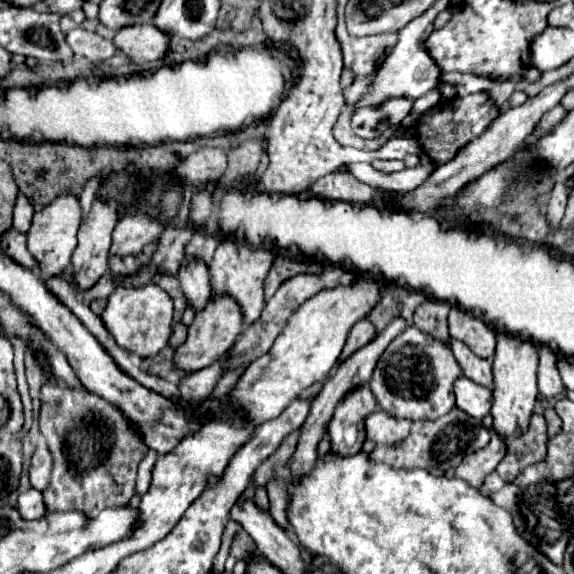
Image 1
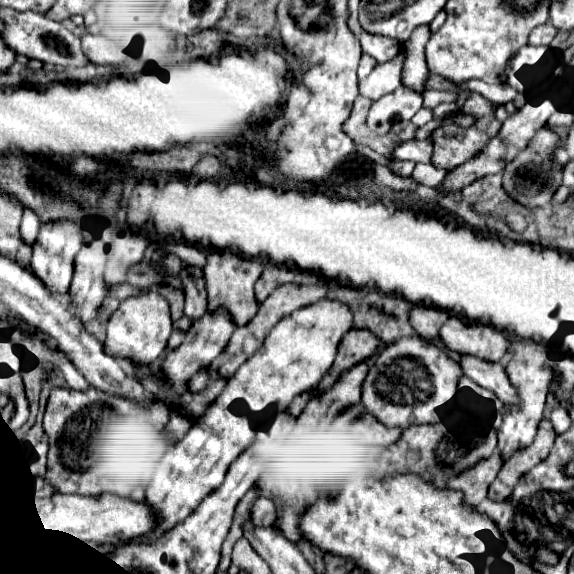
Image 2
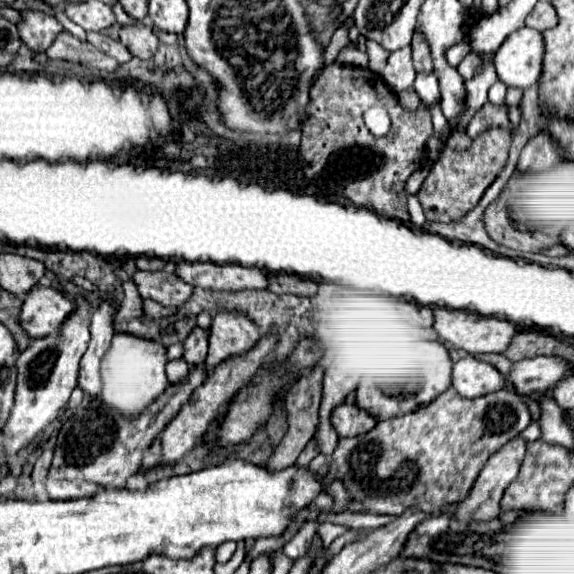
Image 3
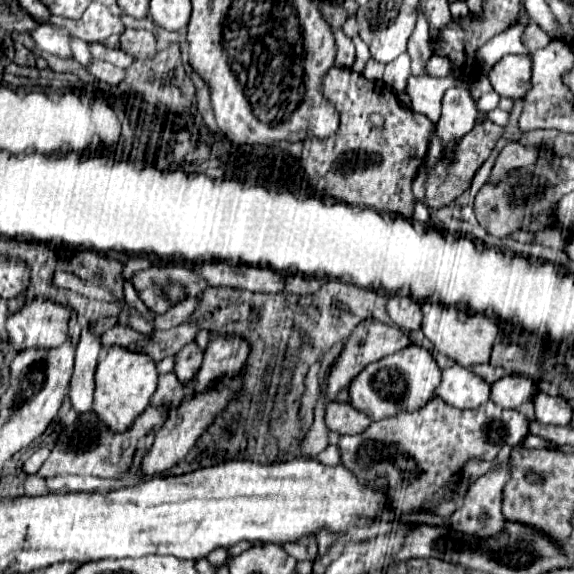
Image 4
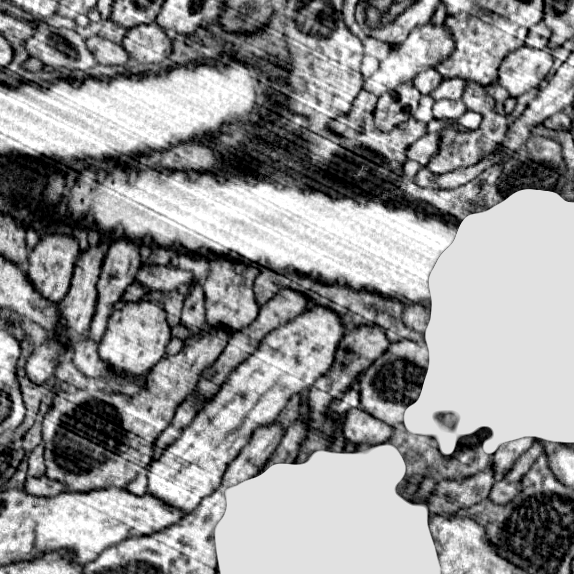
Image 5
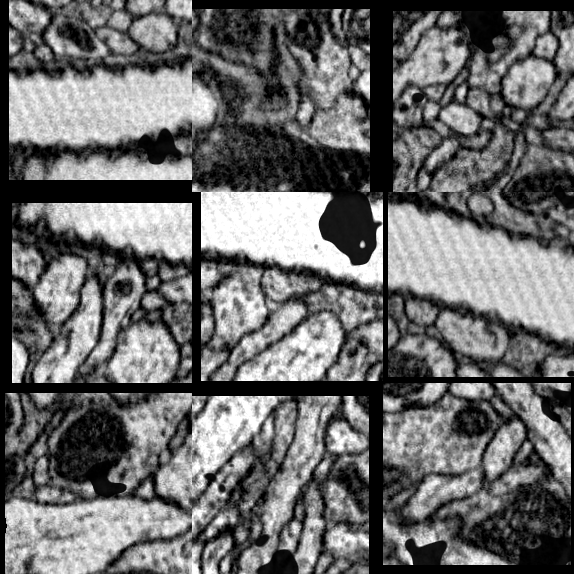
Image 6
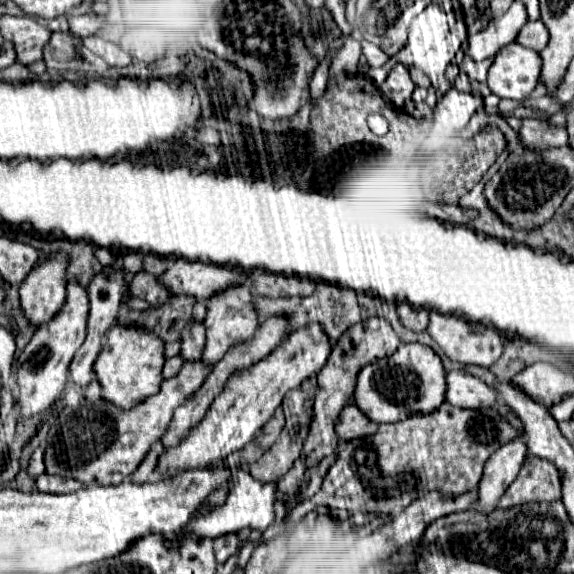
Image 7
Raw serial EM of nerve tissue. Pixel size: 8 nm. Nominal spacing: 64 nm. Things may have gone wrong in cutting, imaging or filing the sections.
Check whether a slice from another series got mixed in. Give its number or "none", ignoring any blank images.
none

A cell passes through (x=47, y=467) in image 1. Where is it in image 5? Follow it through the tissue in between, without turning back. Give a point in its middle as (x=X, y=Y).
(x=37, y=464)

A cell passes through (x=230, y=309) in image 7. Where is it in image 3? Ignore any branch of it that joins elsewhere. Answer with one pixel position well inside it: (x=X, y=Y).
(x=233, y=332)

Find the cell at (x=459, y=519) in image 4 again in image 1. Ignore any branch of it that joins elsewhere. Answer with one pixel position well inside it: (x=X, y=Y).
(x=514, y=366)

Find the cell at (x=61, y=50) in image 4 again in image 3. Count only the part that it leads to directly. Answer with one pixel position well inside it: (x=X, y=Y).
(x=38, y=29)

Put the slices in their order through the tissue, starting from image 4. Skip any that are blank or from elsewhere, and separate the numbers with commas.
4, 3, 7, 6, 5, 2, 1

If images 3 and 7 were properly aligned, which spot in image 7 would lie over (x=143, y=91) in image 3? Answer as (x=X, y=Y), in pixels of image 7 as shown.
(x=145, y=92)

